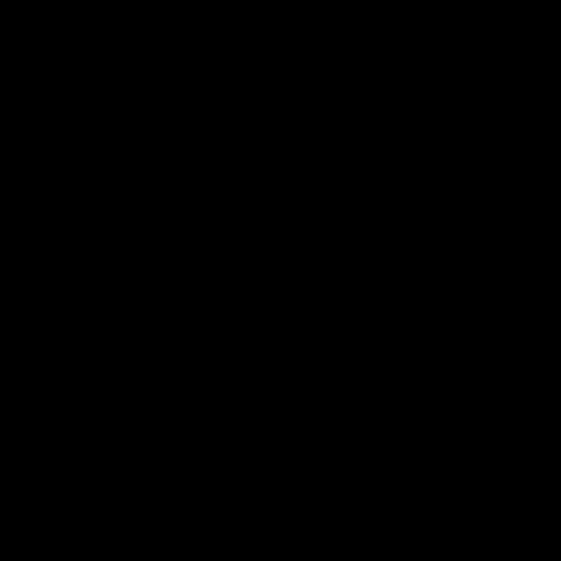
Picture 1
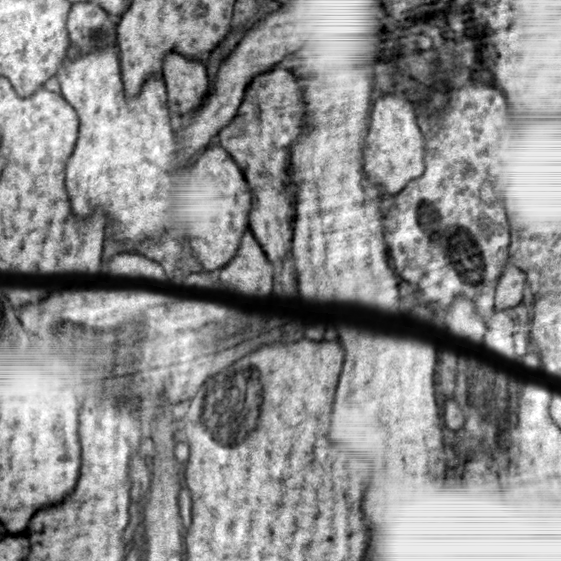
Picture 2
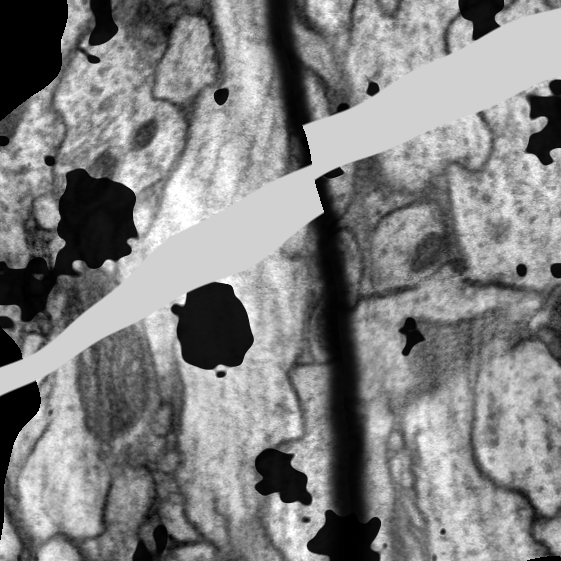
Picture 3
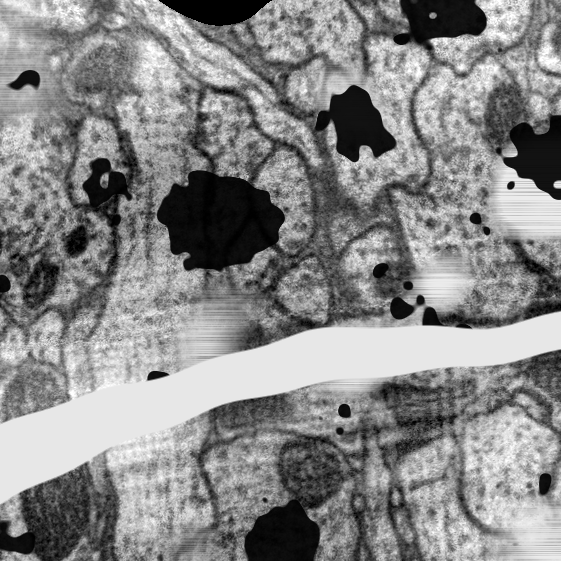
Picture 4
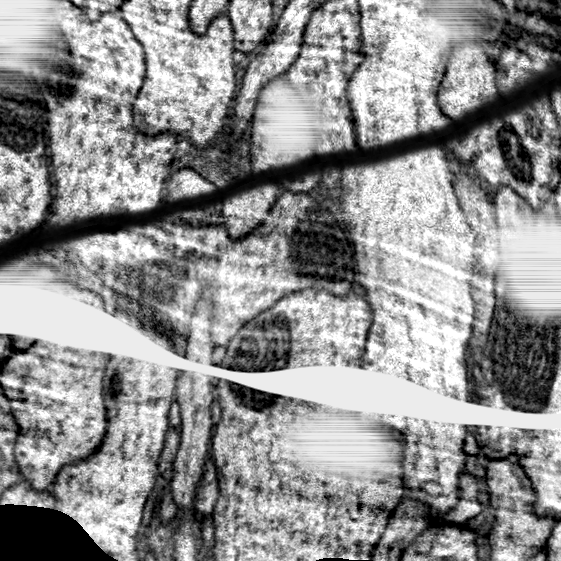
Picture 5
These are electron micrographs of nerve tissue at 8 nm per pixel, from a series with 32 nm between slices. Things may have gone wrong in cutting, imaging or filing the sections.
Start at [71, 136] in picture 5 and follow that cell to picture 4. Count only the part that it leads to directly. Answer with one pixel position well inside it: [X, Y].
[457, 233]

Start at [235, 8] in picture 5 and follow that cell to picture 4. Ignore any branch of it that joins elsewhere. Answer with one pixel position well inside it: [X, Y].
[303, 87]

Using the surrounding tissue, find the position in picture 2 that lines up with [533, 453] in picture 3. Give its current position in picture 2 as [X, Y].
[25, 469]

